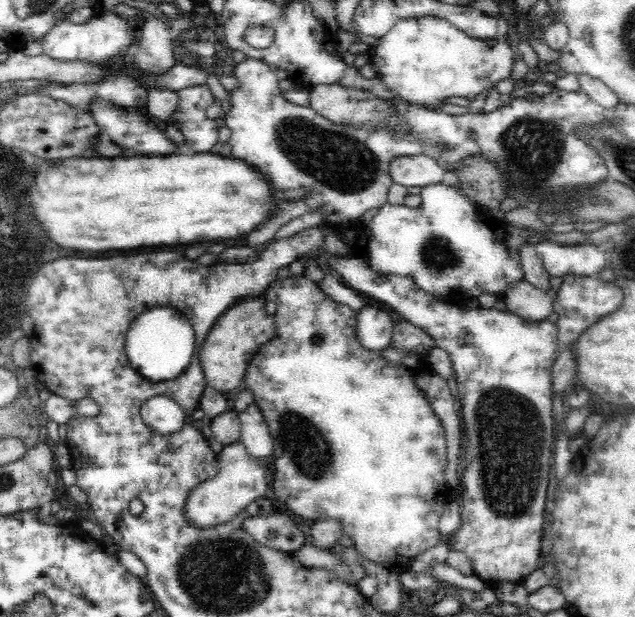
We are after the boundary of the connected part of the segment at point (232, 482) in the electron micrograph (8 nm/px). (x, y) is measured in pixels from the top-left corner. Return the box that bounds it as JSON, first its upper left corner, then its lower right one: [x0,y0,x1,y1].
[183,441,269,529]

